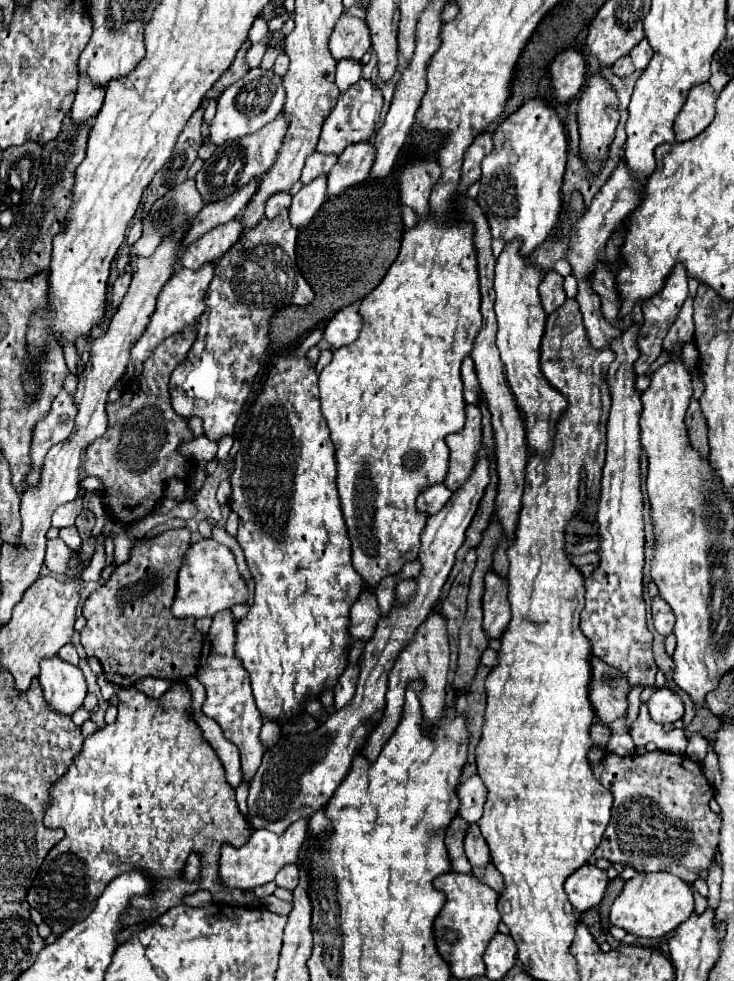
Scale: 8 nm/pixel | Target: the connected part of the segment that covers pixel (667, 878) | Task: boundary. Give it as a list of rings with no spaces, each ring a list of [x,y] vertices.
[[[671,873],[635,875],[633,879],[625,881],[621,895],[615,899],[611,907],[611,925],[617,925],[637,937],[659,939],[665,933],[677,929],[683,921],[687,921],[693,911],[695,911],[693,891],[675,875]]]

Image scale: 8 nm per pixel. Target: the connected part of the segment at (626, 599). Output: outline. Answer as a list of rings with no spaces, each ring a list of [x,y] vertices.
[[[631,325],[621,333],[621,337],[613,339],[609,345],[617,359],[609,367],[609,389],[613,397],[611,415],[607,423],[607,455],[603,465],[603,477],[601,477],[601,497],[599,497],[599,511],[597,511],[597,527],[599,527],[599,565],[595,567],[593,575],[585,579],[585,607],[581,611],[581,631],[591,641],[593,655],[603,659],[609,667],[615,667],[625,679],[629,681],[629,687],[653,687],[657,665],[653,661],[651,641],[653,635],[647,629],[645,621],[645,599],[643,599],[643,545],[645,545],[645,533],[643,533],[643,495],[641,495],[641,477],[639,477],[639,455],[641,455],[641,443],[639,443],[639,415],[641,415],[641,393],[635,389],[635,373],[633,365],[639,359],[637,349],[637,329],[639,325]]]

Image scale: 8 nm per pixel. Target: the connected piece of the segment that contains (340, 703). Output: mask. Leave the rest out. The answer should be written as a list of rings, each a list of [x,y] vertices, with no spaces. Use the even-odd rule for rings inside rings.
[[[347,667],[345,673],[341,675],[341,679],[337,681],[337,687],[333,687],[335,709],[345,707],[345,703],[349,703],[349,699],[353,699],[355,685],[357,685],[357,667]]]

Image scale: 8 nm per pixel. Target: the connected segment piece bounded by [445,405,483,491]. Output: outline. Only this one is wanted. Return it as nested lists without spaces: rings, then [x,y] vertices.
[[[467,405],[465,413],[467,413],[465,427],[455,435],[445,437],[445,443],[451,451],[449,473],[447,473],[445,485],[451,491],[459,489],[467,481],[475,465],[475,455],[481,447],[481,435],[483,435],[481,433],[481,411],[477,405]]]

